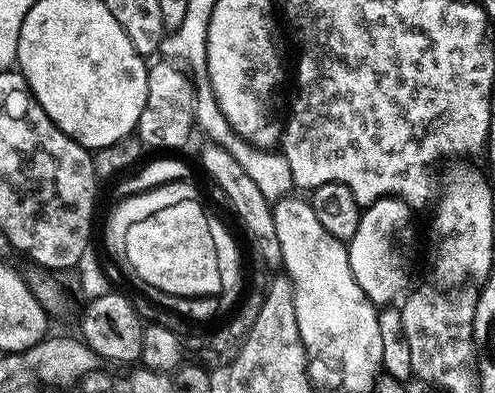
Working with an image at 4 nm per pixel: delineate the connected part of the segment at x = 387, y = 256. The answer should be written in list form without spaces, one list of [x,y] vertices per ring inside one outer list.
[[[397,198],[378,200],[363,211],[360,226],[356,226],[356,234],[352,234],[348,242],[352,278],[356,278],[360,290],[364,290],[366,297],[376,306],[391,305],[407,291],[402,235],[410,224],[410,215],[412,209],[403,200]]]

